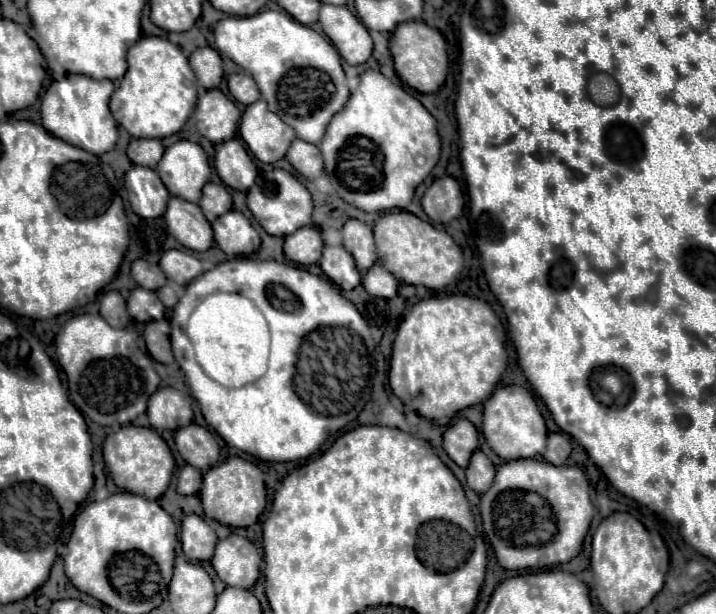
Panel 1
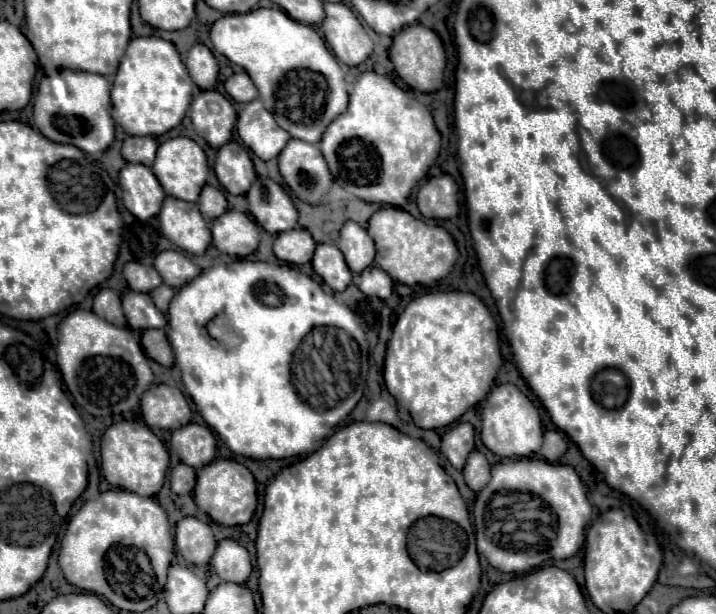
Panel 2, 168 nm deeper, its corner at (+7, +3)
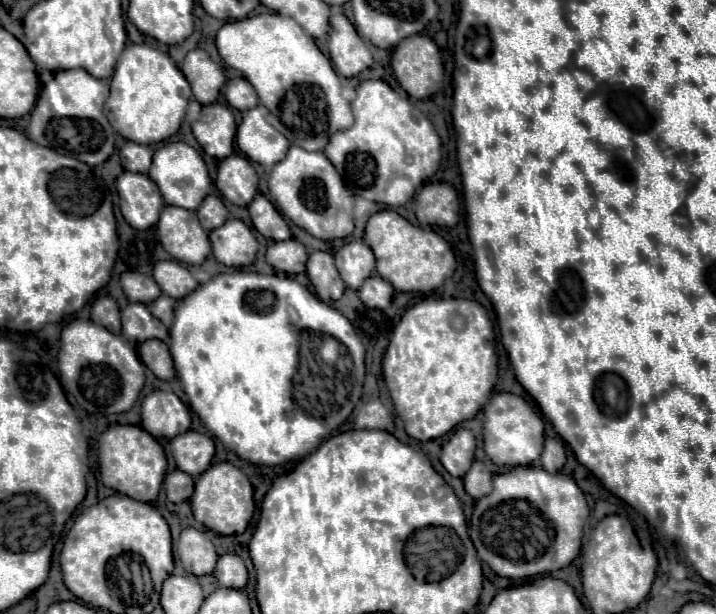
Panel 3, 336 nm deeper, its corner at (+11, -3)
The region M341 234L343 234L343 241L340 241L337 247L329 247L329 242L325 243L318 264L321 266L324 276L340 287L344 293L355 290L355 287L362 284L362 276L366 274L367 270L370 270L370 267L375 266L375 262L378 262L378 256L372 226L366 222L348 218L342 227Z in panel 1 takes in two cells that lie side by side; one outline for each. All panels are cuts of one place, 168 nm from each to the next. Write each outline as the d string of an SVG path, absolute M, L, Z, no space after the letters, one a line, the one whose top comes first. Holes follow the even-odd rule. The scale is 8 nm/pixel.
M348 218L341 234L343 234L343 241L340 241L340 245L346 248L347 252L351 252L359 272L366 274L366 271L378 262L372 226L362 220Z
M329 242L325 243L318 264L324 276L340 287L343 293L355 290L355 287L362 284L363 274L356 267L351 252L347 252L340 244L337 244L337 247L329 247Z

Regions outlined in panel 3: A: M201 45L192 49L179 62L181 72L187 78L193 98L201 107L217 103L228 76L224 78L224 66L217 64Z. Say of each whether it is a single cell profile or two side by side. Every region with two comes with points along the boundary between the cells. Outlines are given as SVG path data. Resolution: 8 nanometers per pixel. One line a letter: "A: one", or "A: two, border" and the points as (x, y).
A: one

